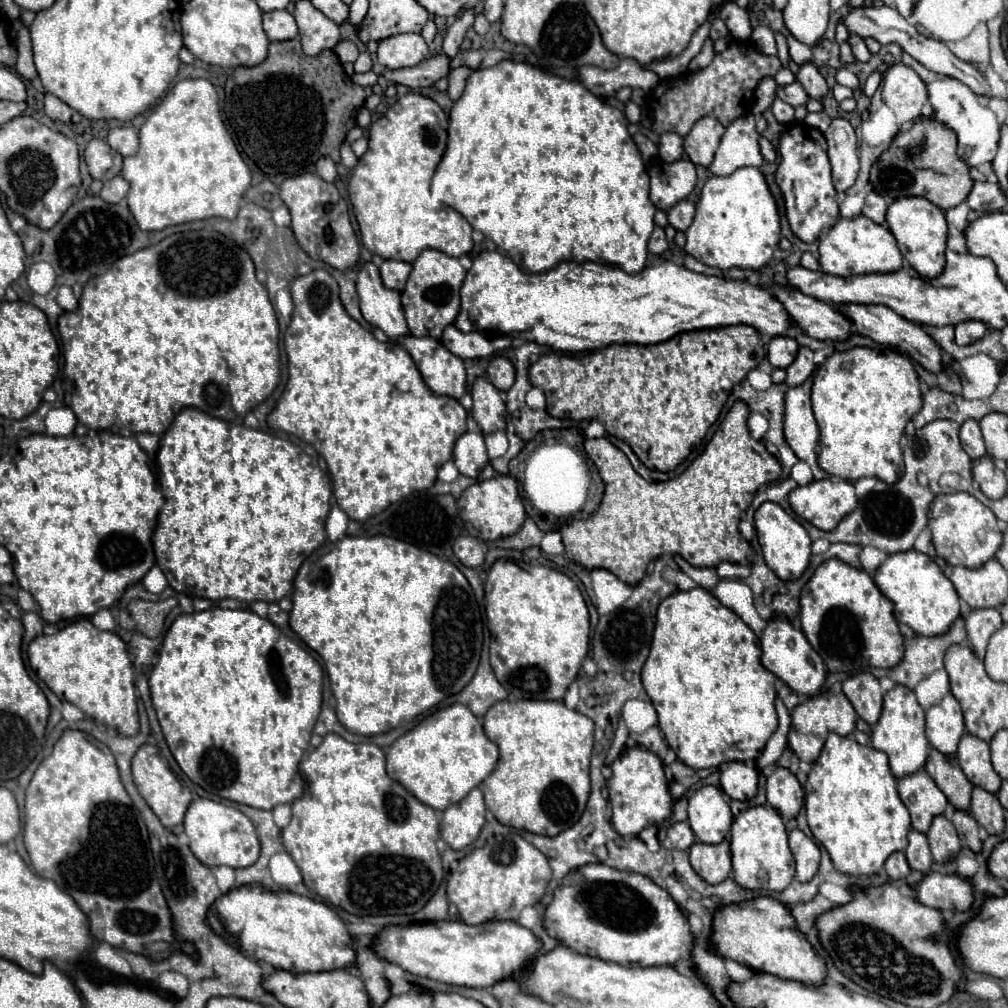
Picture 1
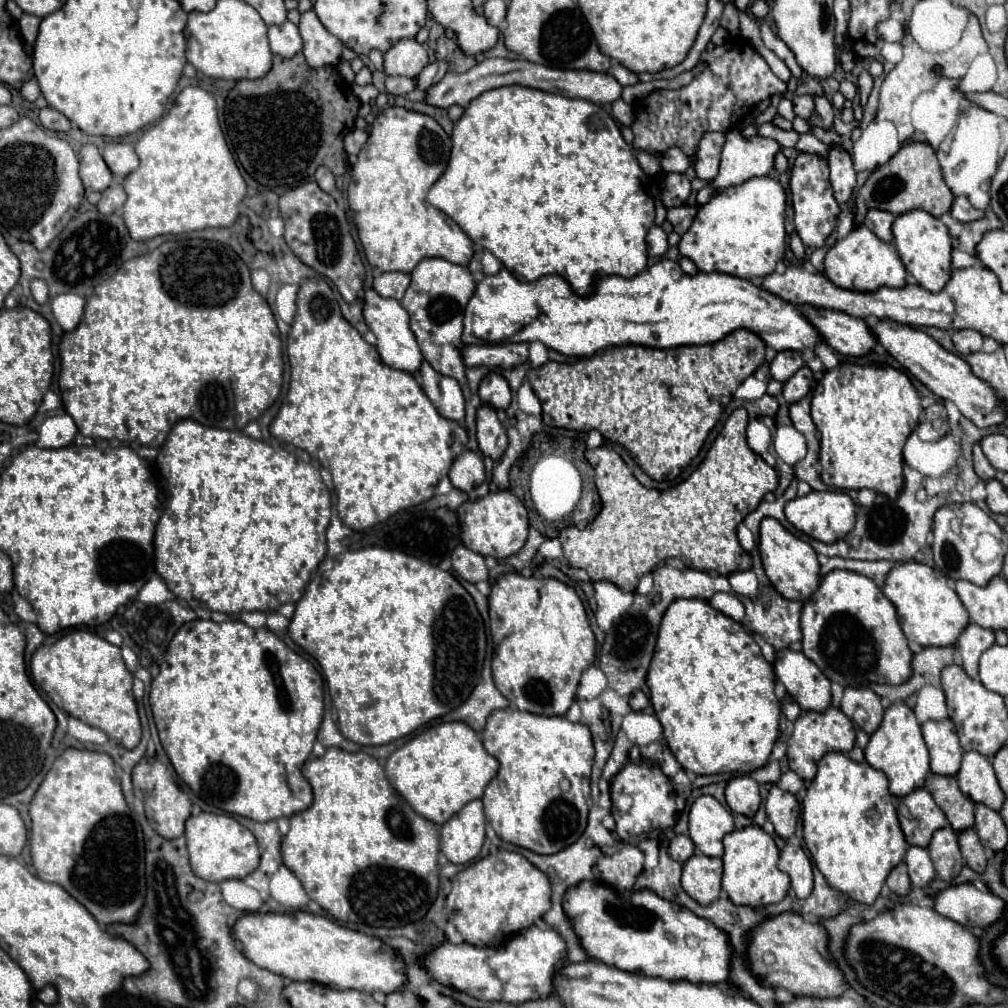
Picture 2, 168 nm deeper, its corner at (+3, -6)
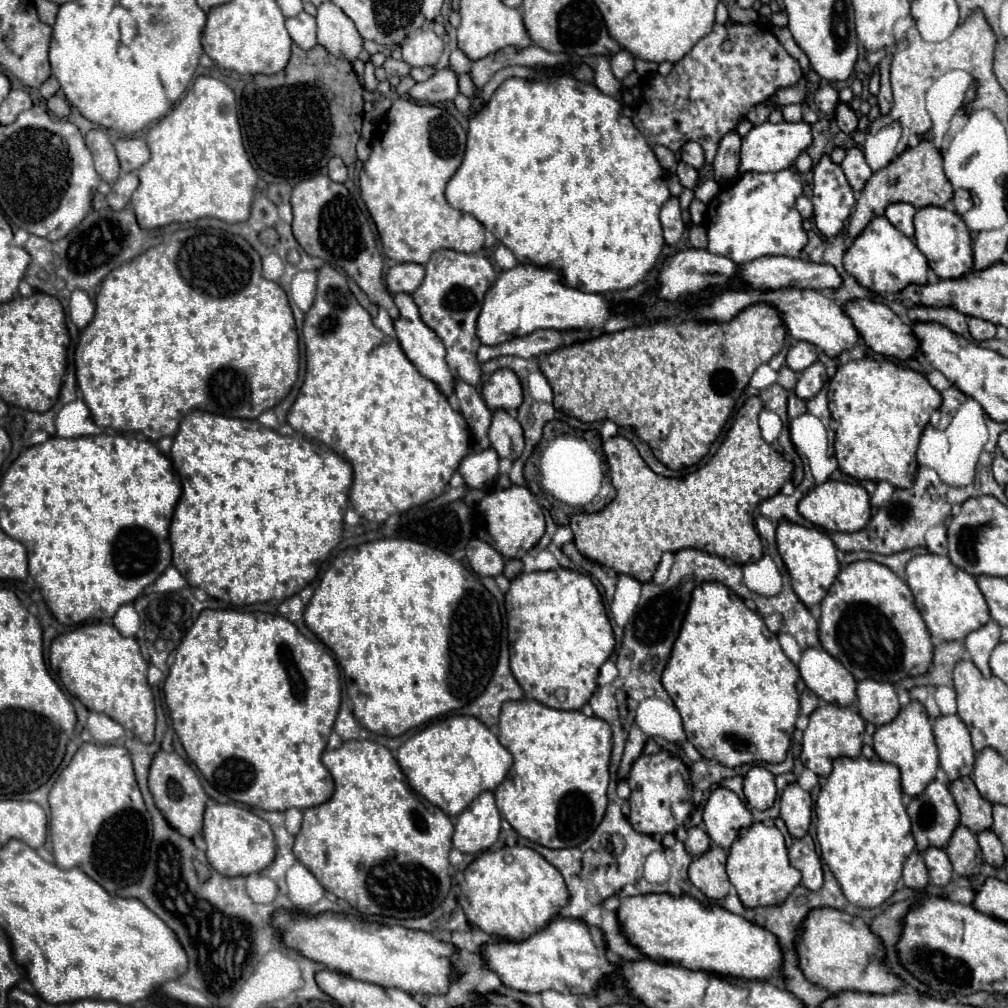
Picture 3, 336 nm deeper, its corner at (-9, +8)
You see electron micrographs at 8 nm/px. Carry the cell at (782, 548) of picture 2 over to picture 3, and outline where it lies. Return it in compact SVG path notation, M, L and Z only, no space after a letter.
M780 520L778 528L776 528L776 544L778 544L778 552L790 572L794 592L800 596L800 600L808 608L812 608L814 604L820 604L820 600L826 596L828 588L832 586L832 580L840 572L840 564L836 558L836 546L832 544L830 536L818 528L806 528L806 526L794 524L790 520Z

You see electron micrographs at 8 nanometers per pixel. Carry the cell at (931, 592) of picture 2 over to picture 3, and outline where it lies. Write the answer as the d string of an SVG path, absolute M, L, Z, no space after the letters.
M918 554L906 566L906 584L910 586L916 608L922 614L930 634L944 642L964 640L968 632L980 628L990 620L986 600L976 584L976 578L956 568L948 556Z

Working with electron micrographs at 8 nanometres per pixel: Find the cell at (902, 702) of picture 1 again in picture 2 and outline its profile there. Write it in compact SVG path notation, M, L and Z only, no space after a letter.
M896 702L884 712L884 720L880 728L870 736L870 742L864 748L864 756L874 770L880 770L886 774L890 782L890 794L898 798L904 794L910 794L912 790L916 790L916 786L924 786L926 774L930 772L928 748L924 744L920 724L912 708L908 708L904 702Z

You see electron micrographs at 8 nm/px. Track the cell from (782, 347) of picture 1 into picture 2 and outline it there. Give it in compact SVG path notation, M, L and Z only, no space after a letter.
M784 350L778 352L776 358L770 362L770 374L774 380L778 382L786 382L790 376L794 376L800 368L804 366L804 360L800 356L800 352L792 352L792 350Z

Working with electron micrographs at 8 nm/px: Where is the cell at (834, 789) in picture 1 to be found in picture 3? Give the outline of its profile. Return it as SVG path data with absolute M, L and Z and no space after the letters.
M864 756L836 758L834 770L826 778L826 784L818 794L816 816L818 816L816 830L818 830L818 844L822 850L822 858L836 876L846 900L856 906L874 908L880 906L886 898L890 898L892 892L896 890L896 882L902 876L904 860L916 848L914 836L910 832L910 818L902 804L900 770L894 764L882 760L868 760Z

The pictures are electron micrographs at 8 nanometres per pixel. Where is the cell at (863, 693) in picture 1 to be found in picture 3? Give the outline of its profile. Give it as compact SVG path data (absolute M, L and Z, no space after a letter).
M860 680L856 686L858 694L858 708L864 720L882 726L896 718L900 704L896 690L890 682L876 682L876 680Z

